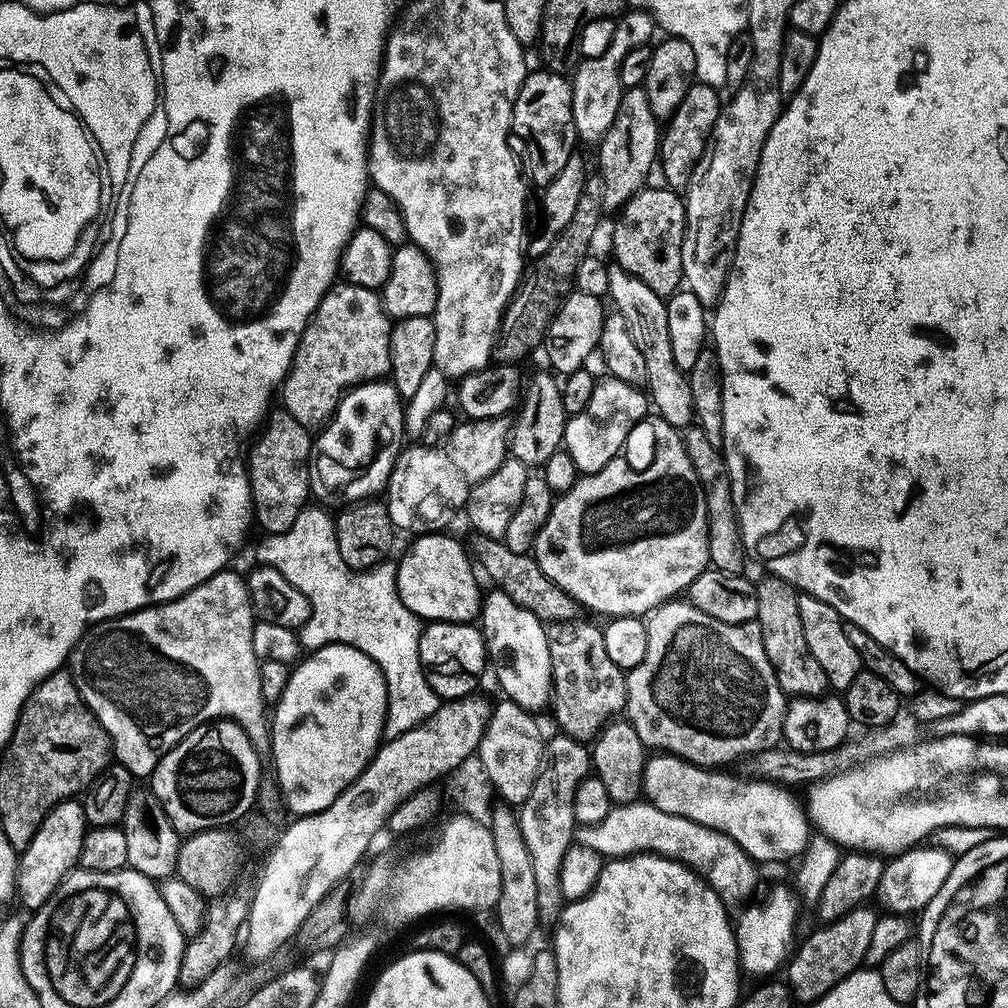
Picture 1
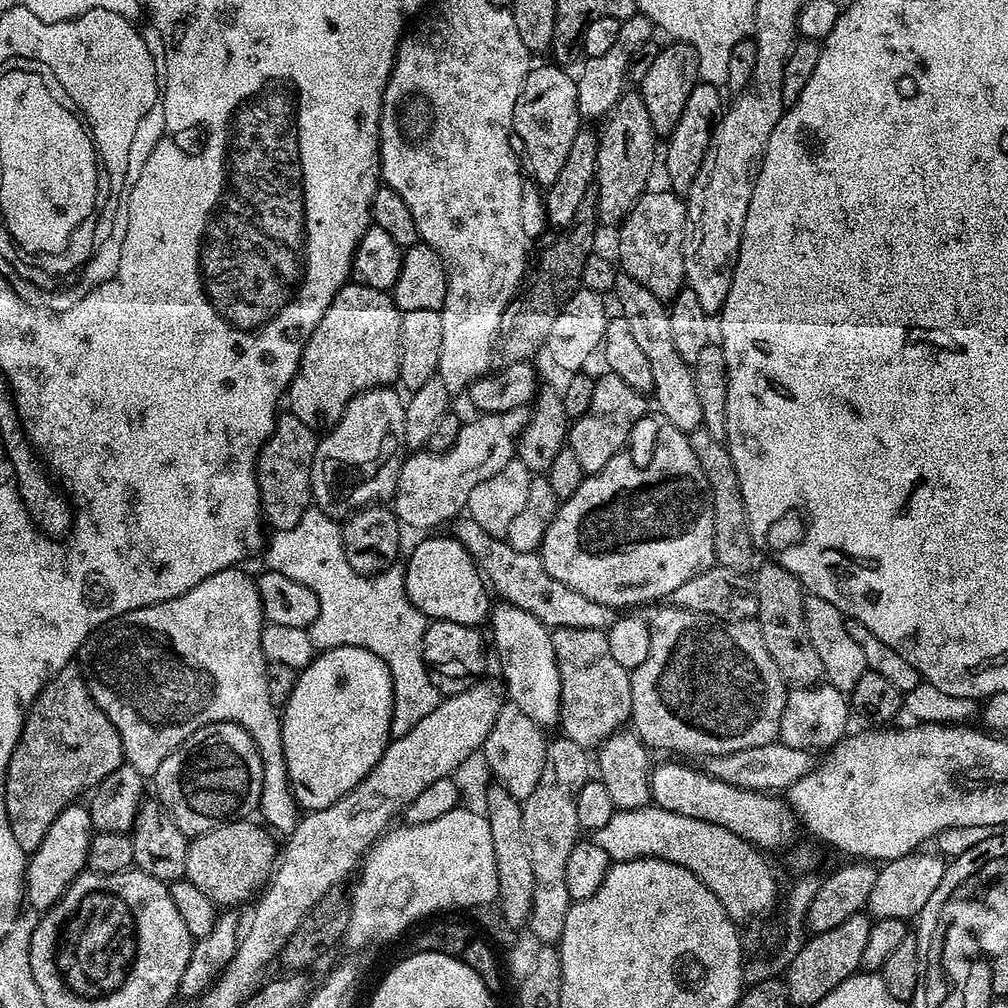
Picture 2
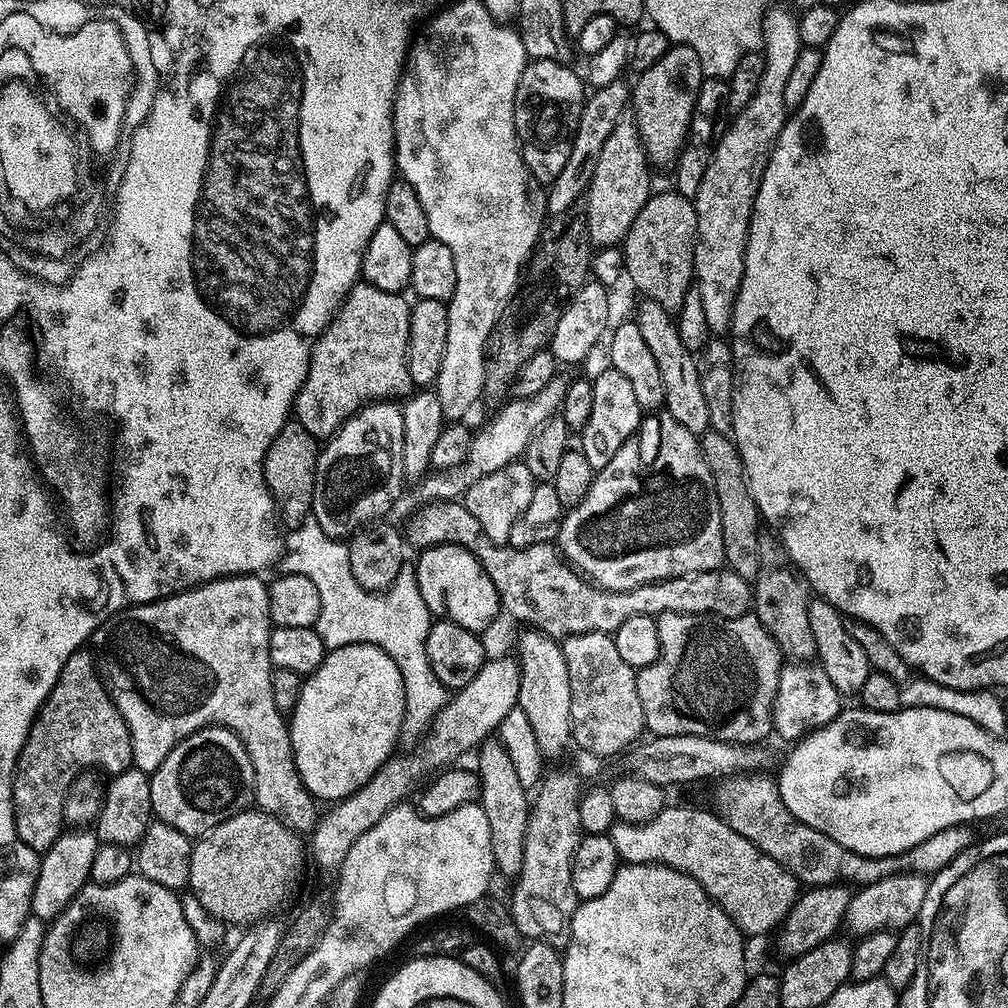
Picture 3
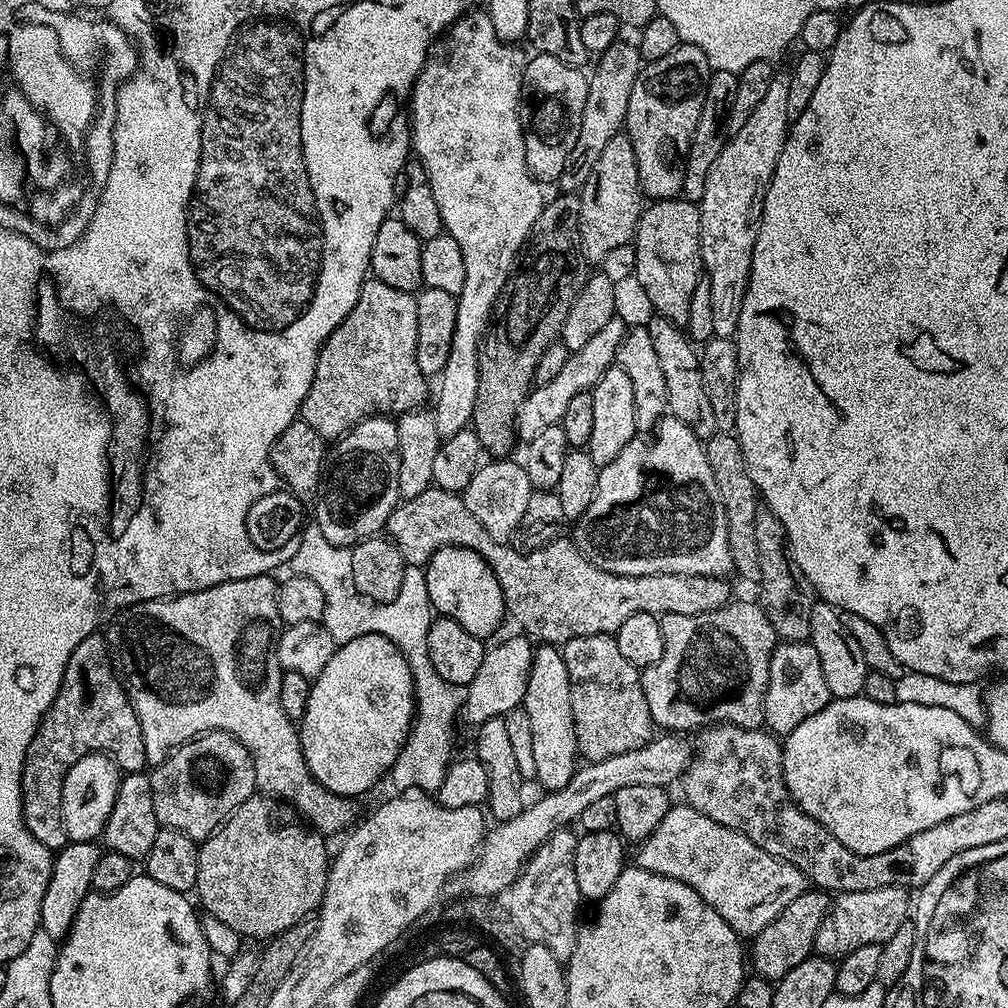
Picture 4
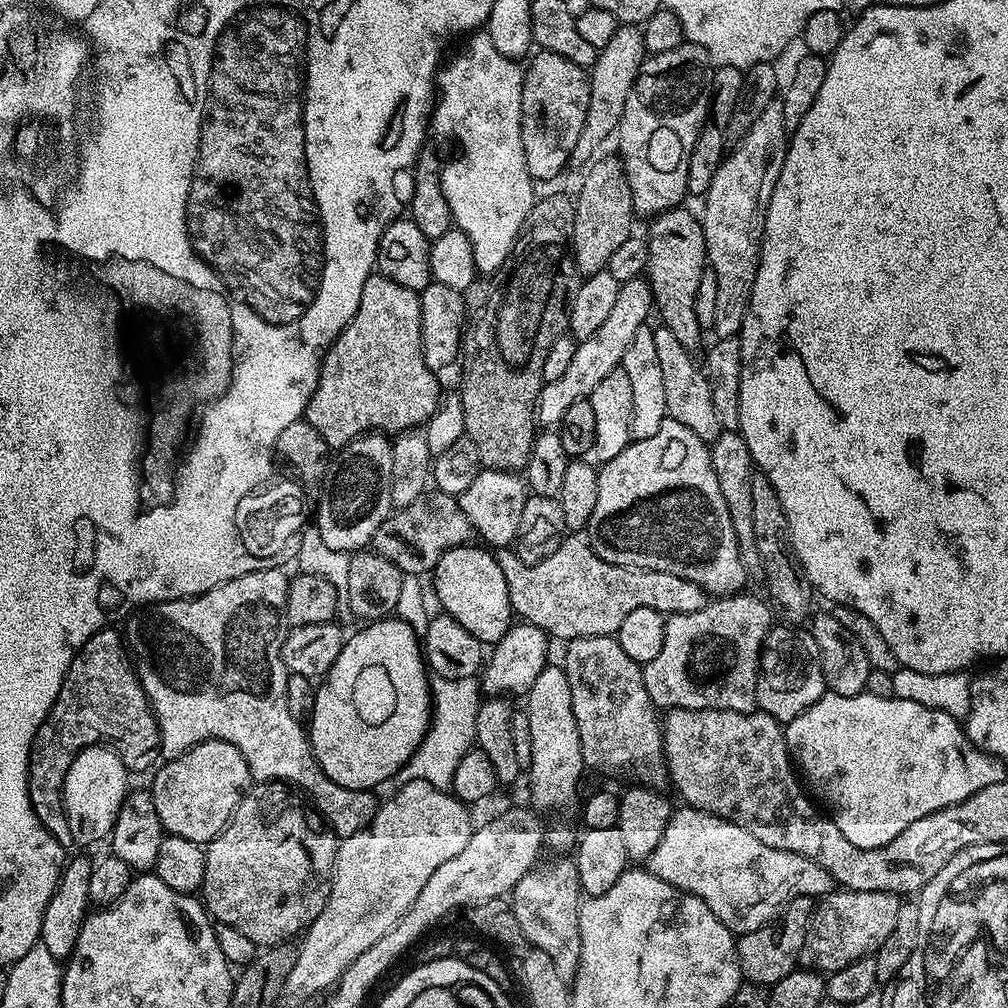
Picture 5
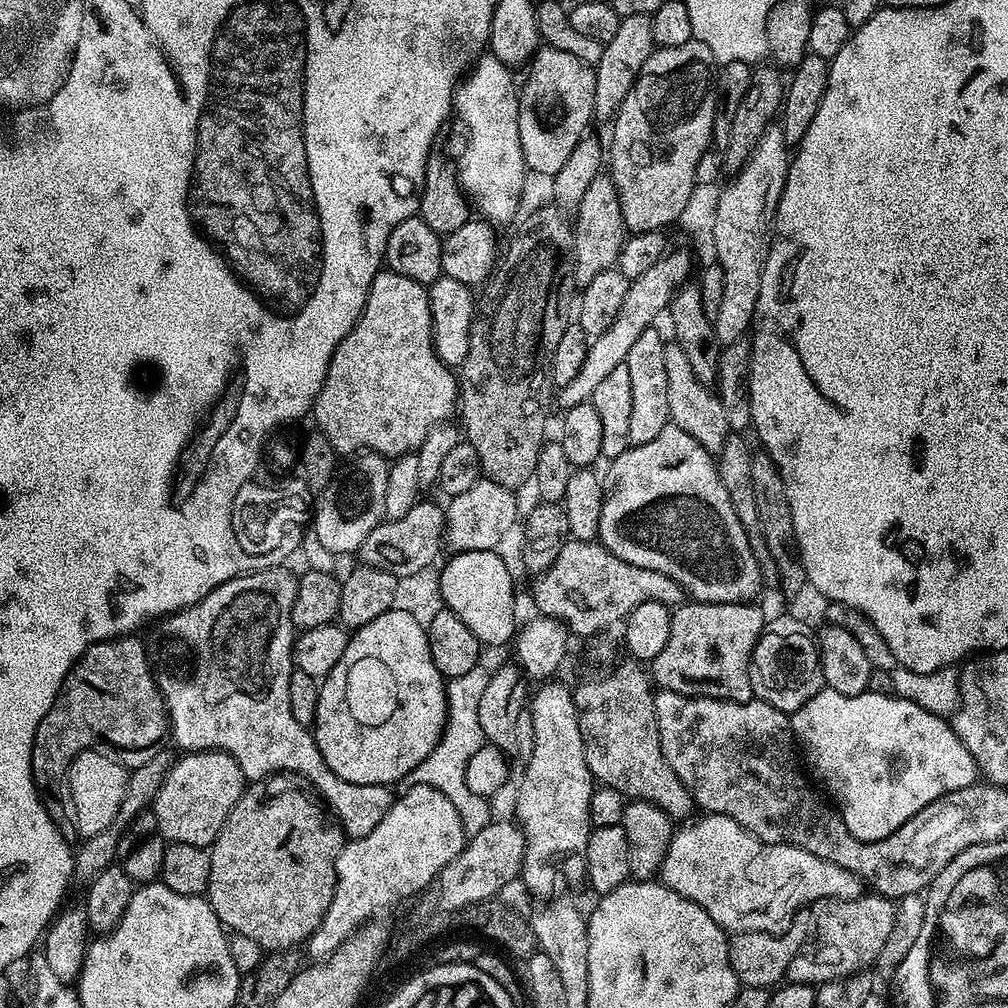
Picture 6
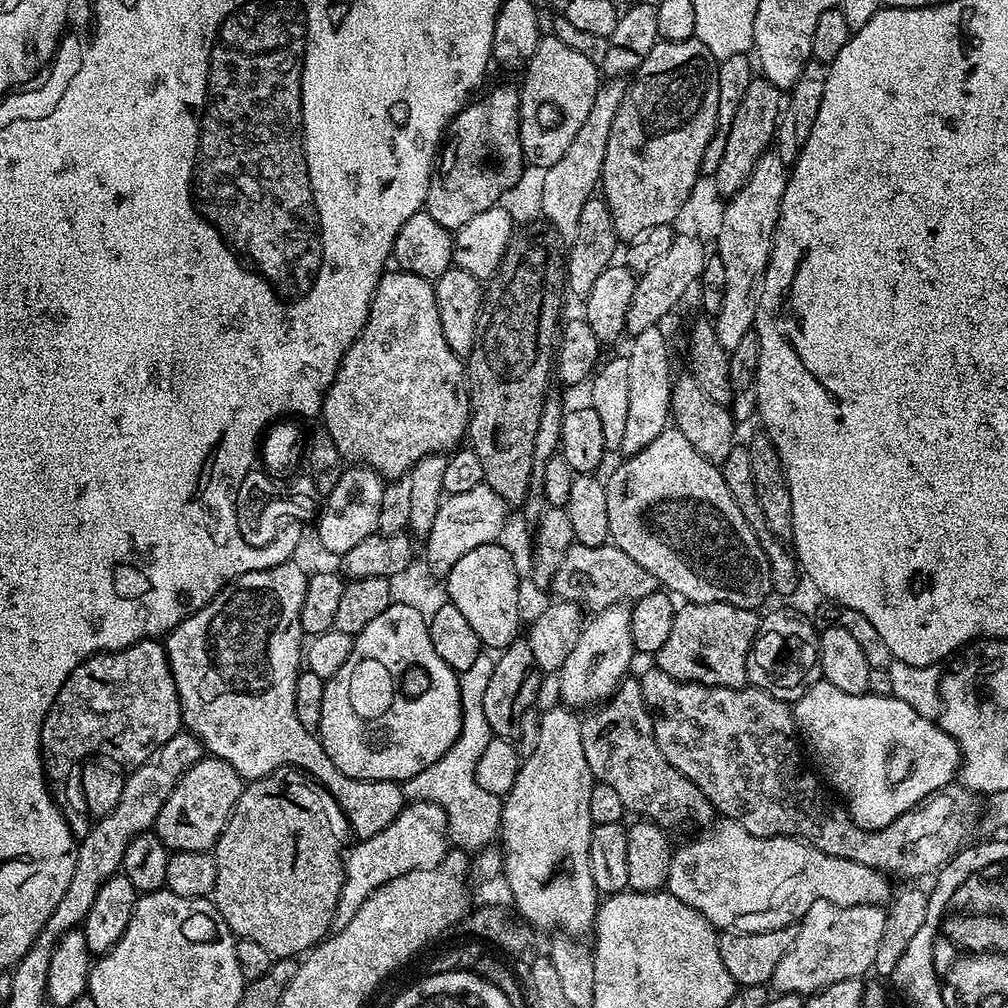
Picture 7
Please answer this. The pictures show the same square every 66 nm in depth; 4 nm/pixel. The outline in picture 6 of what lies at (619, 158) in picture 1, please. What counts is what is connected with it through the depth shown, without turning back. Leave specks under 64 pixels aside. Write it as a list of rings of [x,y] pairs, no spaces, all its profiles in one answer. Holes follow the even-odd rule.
[[[611,175],[596,176],[590,182],[590,188],[586,190],[586,194],[582,194],[582,202],[574,209],[572,237],[576,251],[574,278],[577,285],[583,286],[594,282],[594,277],[602,274],[602,270],[616,267],[616,259],[626,239],[626,229],[618,190],[614,186]]]

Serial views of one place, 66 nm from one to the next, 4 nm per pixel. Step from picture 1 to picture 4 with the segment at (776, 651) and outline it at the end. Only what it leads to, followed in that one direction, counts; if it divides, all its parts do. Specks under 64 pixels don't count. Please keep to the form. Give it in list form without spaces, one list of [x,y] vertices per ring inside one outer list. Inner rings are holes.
[[[761,506],[754,518],[754,535],[758,545],[758,559],[762,565],[762,578],[758,582],[760,607],[766,618],[770,618],[770,626],[774,626],[781,641],[808,640],[810,610],[818,603],[818,597],[812,589],[812,583],[806,574],[802,574],[788,551],[788,535],[782,522],[778,522],[778,518],[766,506]]]

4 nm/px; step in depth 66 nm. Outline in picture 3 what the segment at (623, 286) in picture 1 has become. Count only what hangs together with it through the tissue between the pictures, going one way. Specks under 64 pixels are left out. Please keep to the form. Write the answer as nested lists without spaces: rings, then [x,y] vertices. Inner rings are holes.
[[[641,299],[639,303],[634,319],[646,347],[658,362],[667,415],[672,416],[674,422],[678,422],[678,426],[686,426],[686,430],[690,430],[699,438],[711,429],[712,423],[710,409],[706,407],[706,398],[702,394],[702,382],[698,382],[696,356],[683,345],[673,313],[662,310],[662,306],[658,306],[658,302],[653,300]]]

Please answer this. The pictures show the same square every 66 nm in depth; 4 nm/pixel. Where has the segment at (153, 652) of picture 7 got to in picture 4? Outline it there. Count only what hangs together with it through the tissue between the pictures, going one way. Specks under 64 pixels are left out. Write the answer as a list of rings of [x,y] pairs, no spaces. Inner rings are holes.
[[[93,634],[82,638],[66,662],[62,682],[52,707],[41,718],[38,730],[24,755],[20,779],[20,801],[24,824],[42,842],[55,849],[58,836],[58,797],[64,776],[80,756],[91,752],[107,753],[121,773],[145,771],[148,759],[142,742],[142,726],[128,693],[108,655],[105,637]]]

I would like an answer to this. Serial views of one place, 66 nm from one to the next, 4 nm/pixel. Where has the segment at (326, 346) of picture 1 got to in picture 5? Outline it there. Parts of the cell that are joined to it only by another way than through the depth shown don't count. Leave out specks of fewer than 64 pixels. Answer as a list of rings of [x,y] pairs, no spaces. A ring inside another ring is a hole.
[[[373,274],[366,278],[366,286],[362,286],[362,302],[358,302],[354,318],[342,334],[338,334],[320,363],[318,386],[303,419],[308,420],[322,438],[326,438],[329,449],[339,450],[365,434],[399,434],[427,425],[440,405],[440,388],[441,381],[424,361],[420,294],[400,286],[398,282],[390,282],[390,278]]]

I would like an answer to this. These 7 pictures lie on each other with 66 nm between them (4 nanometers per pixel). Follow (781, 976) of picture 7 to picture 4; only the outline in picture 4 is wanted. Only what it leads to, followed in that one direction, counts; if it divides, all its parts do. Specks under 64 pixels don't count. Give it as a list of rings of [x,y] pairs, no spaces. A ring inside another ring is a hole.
[[[898,886],[878,890],[841,892],[831,901],[826,918],[816,935],[815,955],[839,958],[858,950],[858,946],[884,944],[910,918],[910,892]]]

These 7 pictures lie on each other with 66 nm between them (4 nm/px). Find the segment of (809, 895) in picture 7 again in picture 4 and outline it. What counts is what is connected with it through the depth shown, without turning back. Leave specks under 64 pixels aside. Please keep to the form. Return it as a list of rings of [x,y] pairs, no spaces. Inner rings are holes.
[[[673,806],[666,818],[658,822],[654,834],[639,841],[637,848],[640,849],[636,852],[635,867],[686,882],[686,886],[698,890],[704,901],[718,910],[718,914],[722,914],[722,918],[741,938],[751,938],[766,930],[766,926],[770,926],[770,922],[774,922],[774,918],[778,918],[778,914],[782,914],[782,910],[786,910],[786,906],[790,906],[798,894],[810,888],[810,881],[804,877],[802,870],[798,870],[798,866],[754,846],[754,842],[740,832],[730,830],[687,806]]]

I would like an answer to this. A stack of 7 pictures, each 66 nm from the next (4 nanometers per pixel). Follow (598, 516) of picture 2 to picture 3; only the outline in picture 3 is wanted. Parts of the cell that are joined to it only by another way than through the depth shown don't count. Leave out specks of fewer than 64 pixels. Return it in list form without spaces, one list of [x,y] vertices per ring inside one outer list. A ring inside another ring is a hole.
[[[661,416],[660,449],[648,468],[640,461],[639,439],[628,440],[622,450],[593,475],[590,490],[586,490],[582,502],[565,511],[556,529],[554,544],[560,555],[581,576],[607,592],[629,592],[643,584],[714,570],[724,564],[722,514],[718,510],[714,478],[710,478],[699,439],[686,430],[686,426],[678,426],[672,416]]]

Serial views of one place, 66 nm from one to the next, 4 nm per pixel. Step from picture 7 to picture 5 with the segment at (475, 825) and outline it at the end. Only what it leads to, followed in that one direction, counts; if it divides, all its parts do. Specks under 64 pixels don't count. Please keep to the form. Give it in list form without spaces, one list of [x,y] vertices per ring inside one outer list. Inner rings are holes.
[[[432,676],[430,680],[432,690],[432,720],[428,723],[428,732],[422,738],[418,750],[400,767],[394,777],[397,785],[415,780],[425,780],[434,785],[435,788],[447,789],[454,778],[454,770],[458,770],[458,762],[467,752],[472,751],[476,742],[476,723],[478,722],[478,710],[482,703],[482,689],[479,679],[473,678],[442,678]]]

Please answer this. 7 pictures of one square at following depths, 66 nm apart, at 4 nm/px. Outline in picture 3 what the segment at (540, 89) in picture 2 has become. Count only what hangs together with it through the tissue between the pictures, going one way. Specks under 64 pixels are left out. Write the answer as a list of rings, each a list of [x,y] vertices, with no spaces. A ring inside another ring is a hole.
[[[529,59],[528,63],[525,64],[524,69],[522,70],[522,78],[518,82],[518,90],[516,91],[517,101],[524,102],[524,100],[548,100],[548,108],[549,108],[550,111],[552,111],[552,112],[560,111],[560,121],[558,121],[557,124],[555,124],[555,122],[552,121],[552,120],[548,120],[548,112],[544,108],[540,108],[540,109],[532,108],[532,109],[530,109],[529,112],[528,112],[528,120],[527,120],[526,117],[524,117],[524,114],[517,115],[517,117],[516,117],[516,131],[518,133],[519,139],[522,141],[522,155],[523,155],[523,158],[524,158],[524,166],[525,166],[525,168],[528,169],[529,177],[531,177],[531,179],[533,181],[535,181],[535,183],[536,183],[536,180],[537,180],[537,182],[540,183],[541,186],[547,186],[549,184],[552,184],[554,182],[554,178],[558,178],[558,173],[561,172],[562,166],[566,166],[566,158],[570,154],[570,146],[572,145],[572,141],[571,141],[571,139],[569,139],[569,137],[567,135],[565,135],[565,136],[558,137],[557,140],[550,141],[549,144],[543,144],[543,142],[540,141],[540,132],[539,132],[538,129],[536,129],[536,123],[540,123],[541,130],[544,131],[545,134],[548,135],[548,136],[554,135],[555,132],[556,132],[556,128],[560,132],[565,132],[565,134],[571,134],[571,133],[575,132],[576,122],[577,122],[577,119],[578,119],[578,113],[579,113],[579,111],[582,107],[582,101],[585,99],[585,96],[586,96],[586,91],[584,92],[585,81],[582,79],[582,76],[581,76],[582,81],[580,81],[579,74],[576,73],[574,69],[568,68],[568,67],[572,67],[572,66],[569,66],[567,63],[564,63],[564,62],[561,62],[561,61],[558,61],[558,60],[533,60],[533,59]]]

